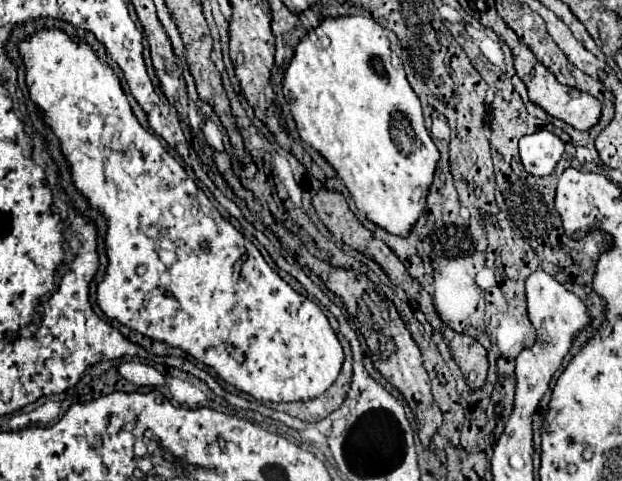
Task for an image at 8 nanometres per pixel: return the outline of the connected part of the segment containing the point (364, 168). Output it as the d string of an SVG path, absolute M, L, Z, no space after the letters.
M326 16L316 28L308 30L306 36L296 44L294 48L294 56L288 64L288 68L284 70L284 96L286 102L290 106L290 114L298 126L298 134L304 142L308 142L312 148L316 148L328 162L330 166L338 172L338 176L344 180L356 208L374 224L378 224L380 228L388 230L390 234L396 236L404 236L408 234L408 230L412 228L412 222L416 222L416 218L420 216L420 210L424 210L424 198L428 194L428 186L432 184L432 176L436 170L436 164L440 160L440 154L432 142L432 138L428 136L428 130L424 126L424 118L422 118L422 106L418 96L414 94L414 90L410 88L408 80L406 80L406 72L402 66L402 48L398 46L398 38L394 32L384 30L378 22L374 22L372 18L366 16Z

